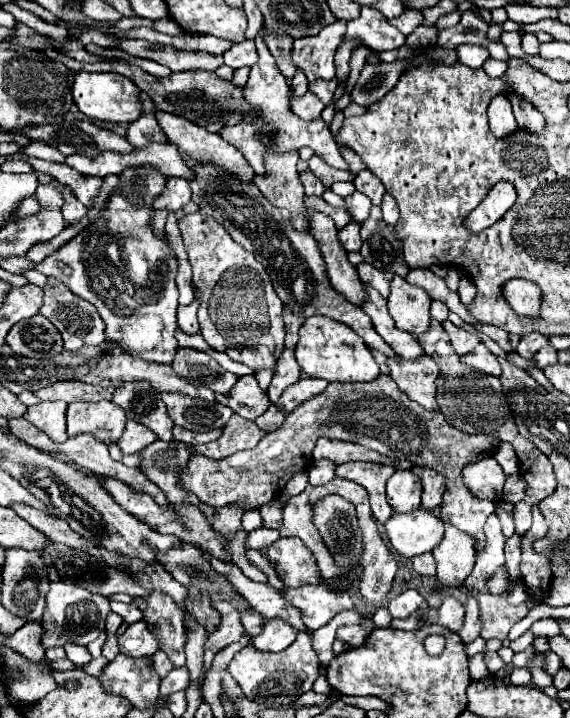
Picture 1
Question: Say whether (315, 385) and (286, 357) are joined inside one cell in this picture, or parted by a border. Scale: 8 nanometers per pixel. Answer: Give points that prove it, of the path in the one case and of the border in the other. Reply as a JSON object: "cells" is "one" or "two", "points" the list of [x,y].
{"cells":"two","points":[[273,403],[281,397],[281,394],[289,386],[291,386],[291,384],[294,384],[298,379],[300,379],[300,377],[303,376]]}

